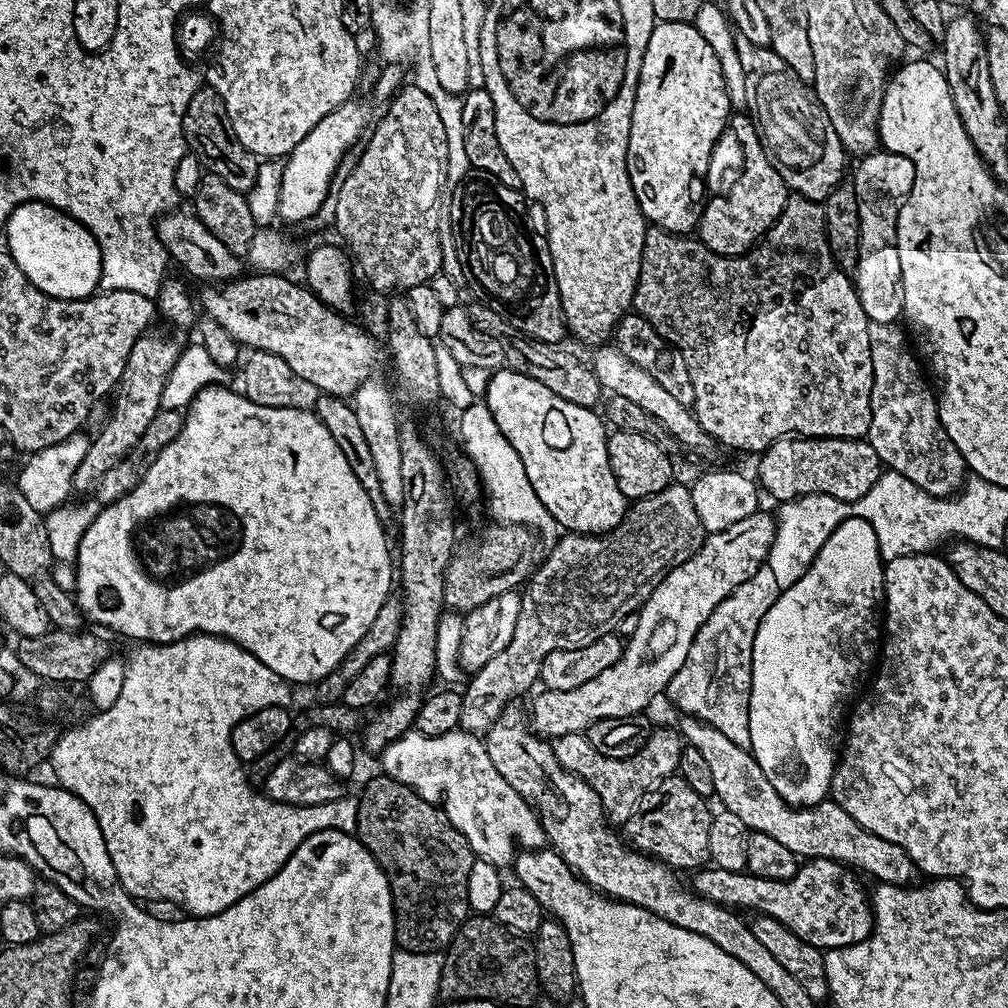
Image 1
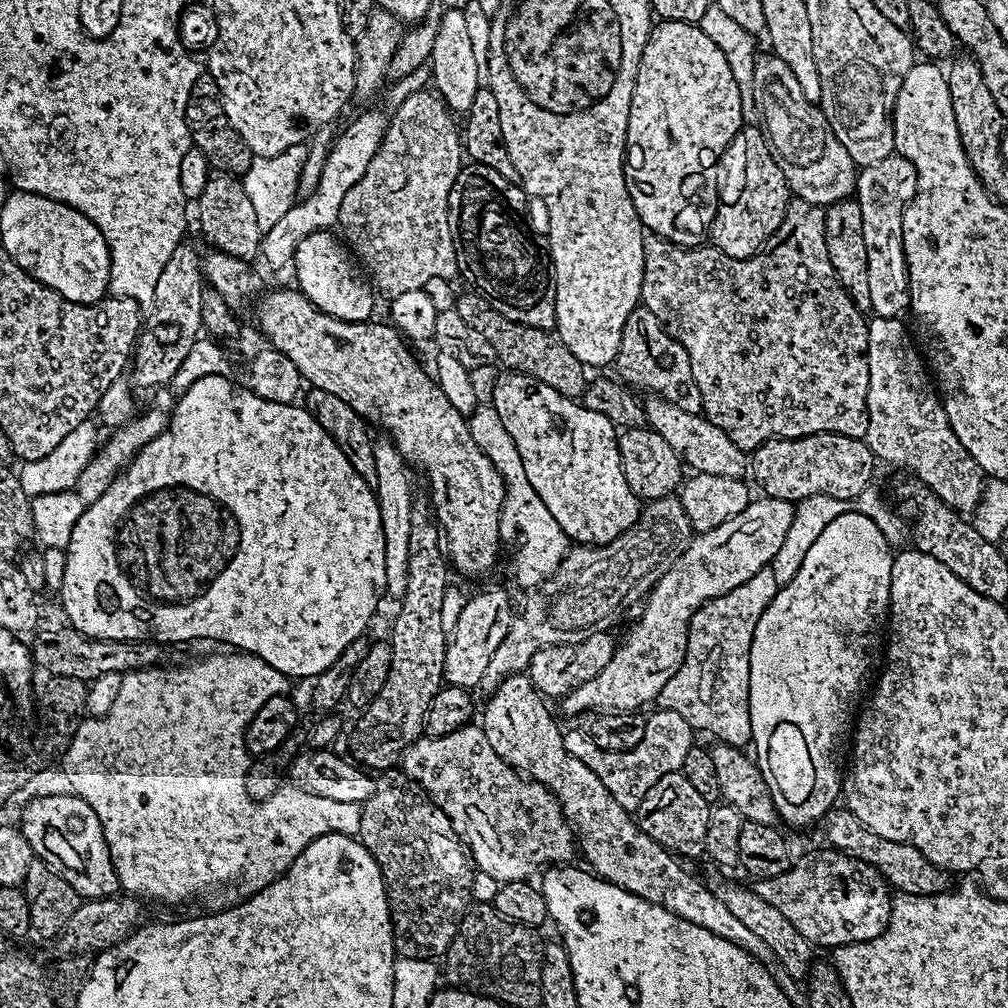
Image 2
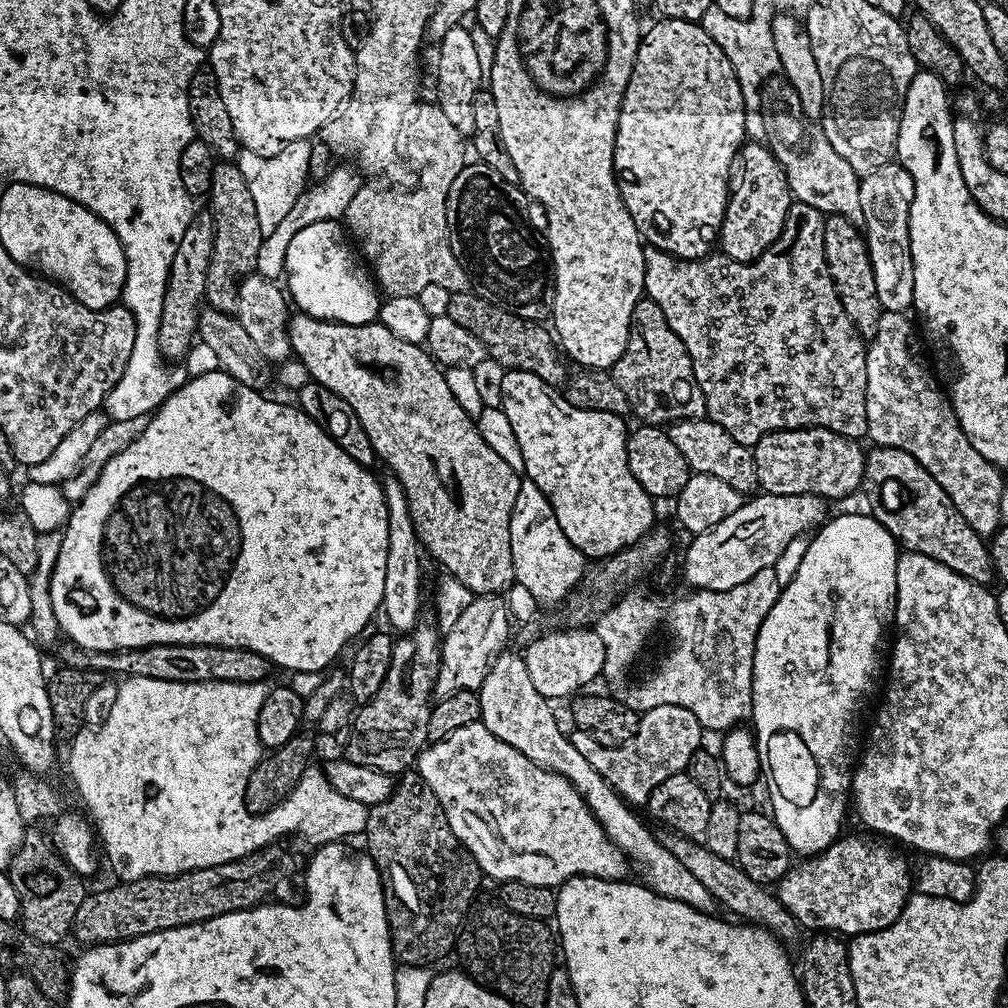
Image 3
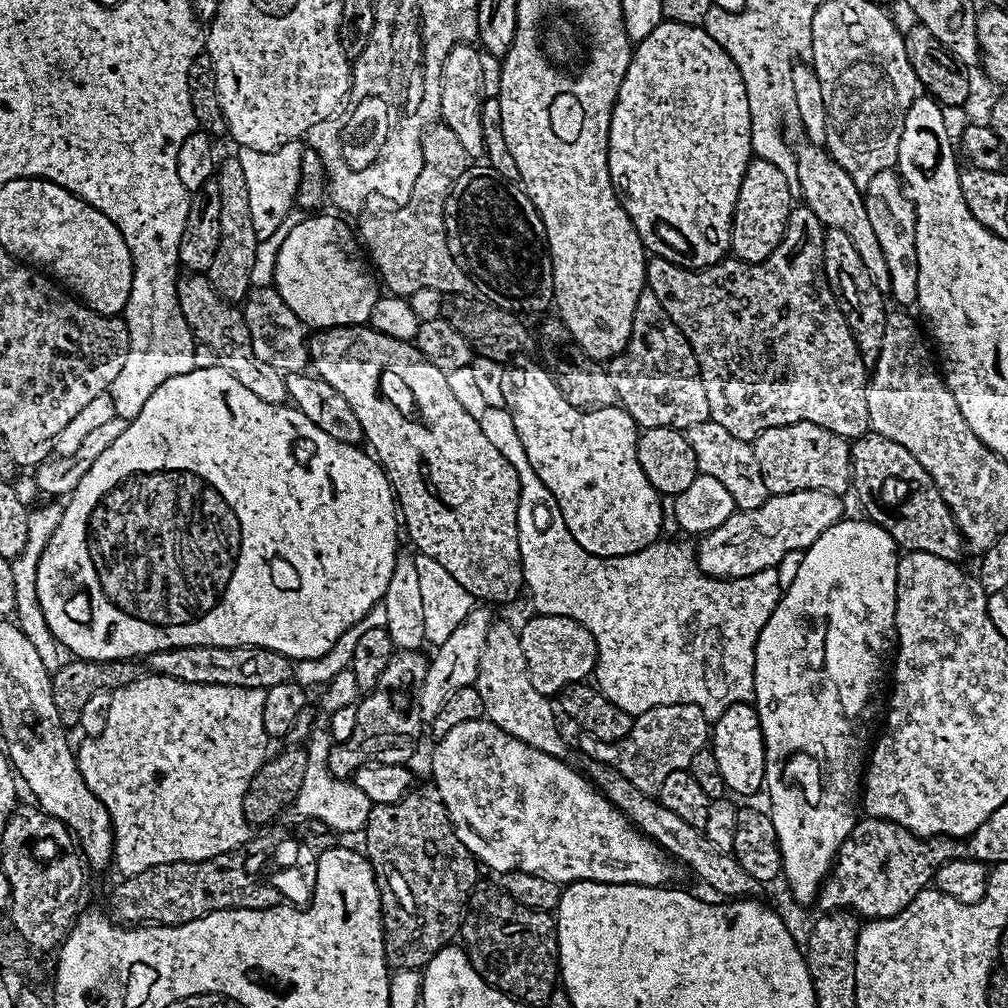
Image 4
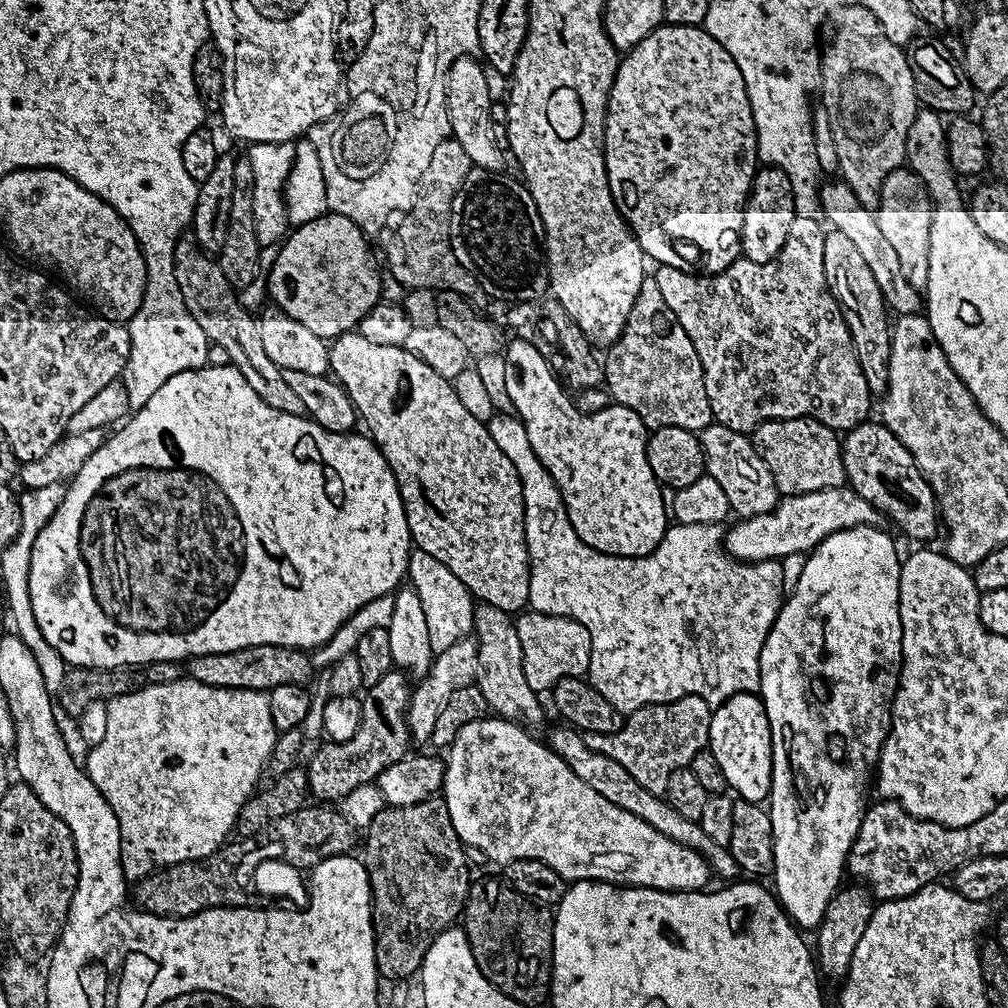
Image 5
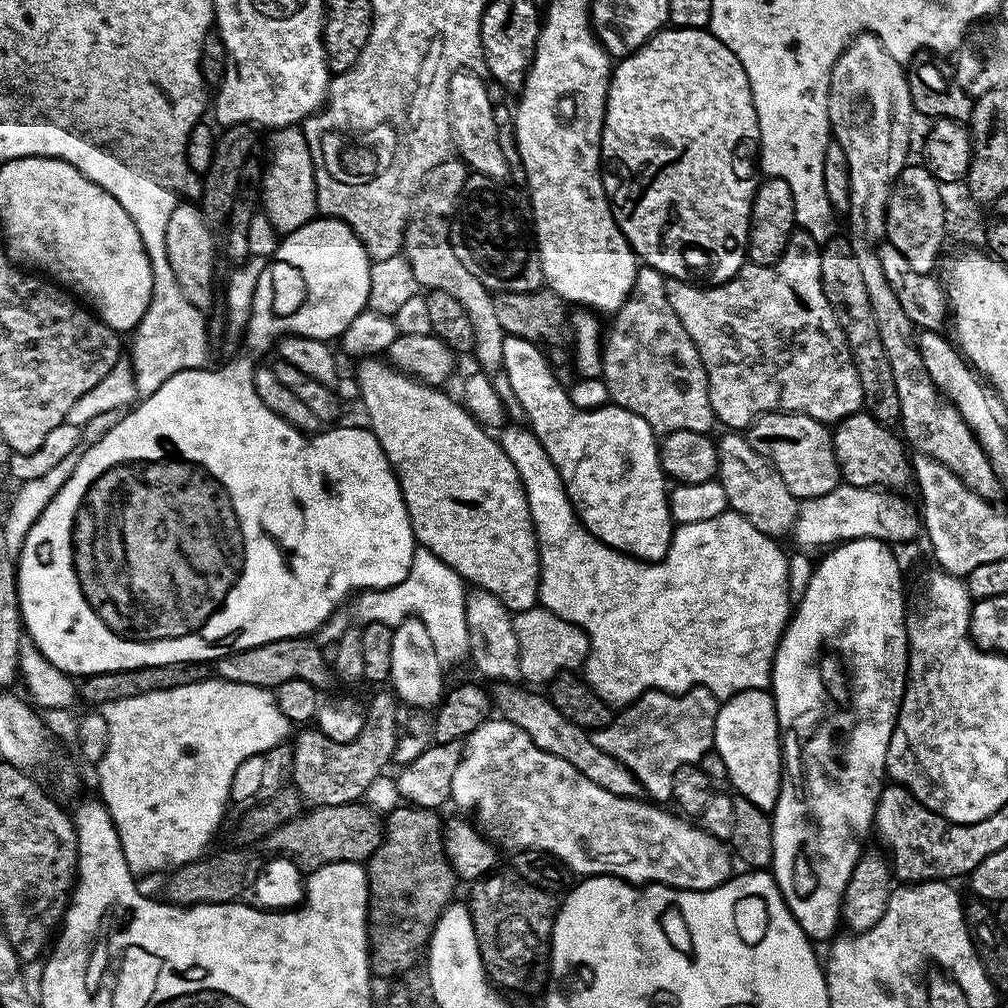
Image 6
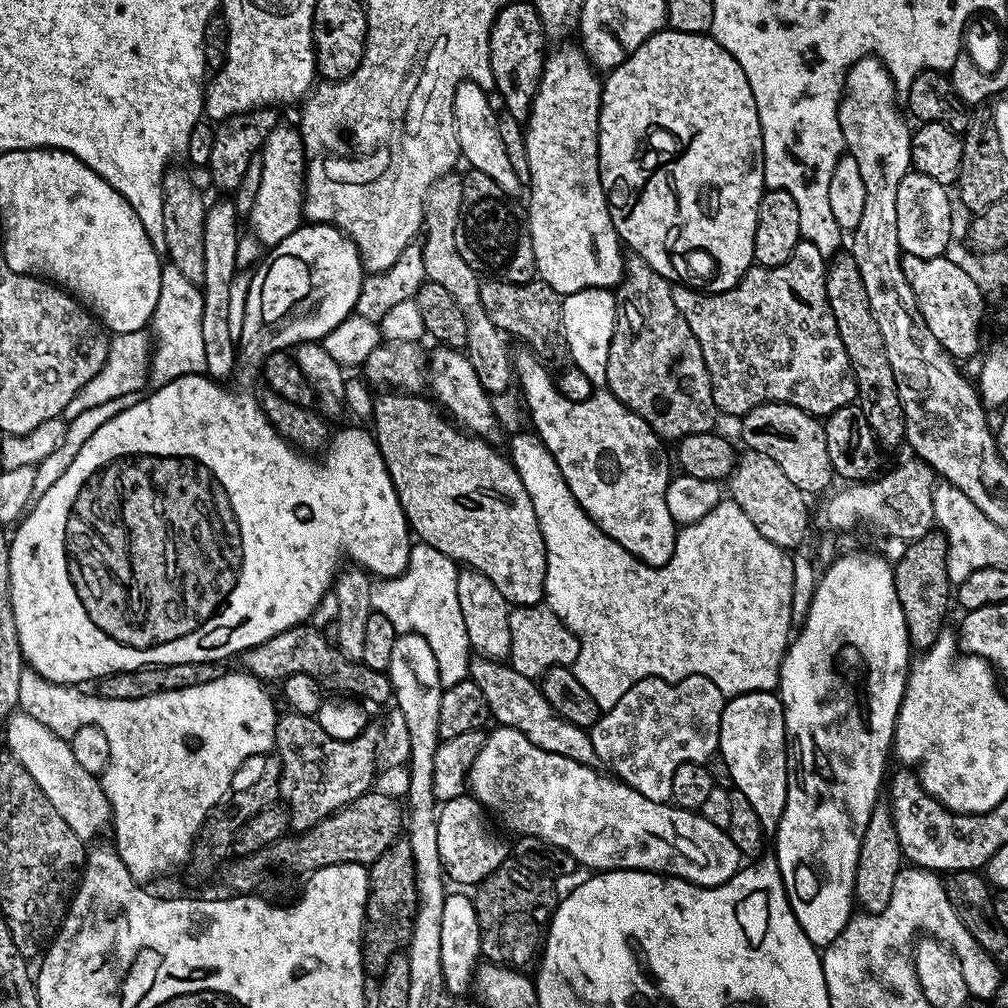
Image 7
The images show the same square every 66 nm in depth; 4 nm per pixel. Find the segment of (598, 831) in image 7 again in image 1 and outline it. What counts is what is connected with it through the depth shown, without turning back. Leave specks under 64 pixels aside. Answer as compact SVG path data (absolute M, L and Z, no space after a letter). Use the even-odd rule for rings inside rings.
M409 730L384 747L379 760L384 767L381 768L383 775L401 780L426 798L426 802L443 808L446 818L464 835L479 859L497 866L511 865L518 850L545 847L539 815L533 805L498 774L479 735L457 730L441 736L424 736Z

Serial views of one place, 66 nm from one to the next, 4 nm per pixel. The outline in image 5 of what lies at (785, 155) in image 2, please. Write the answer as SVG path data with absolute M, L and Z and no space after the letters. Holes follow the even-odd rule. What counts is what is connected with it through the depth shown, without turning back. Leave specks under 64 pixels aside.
M843 182L827 184L825 183L818 192L823 219L825 221L828 219L832 228L842 230L842 234L847 234L853 240L854 246L861 252L866 266L870 266L870 274L874 274L874 282L878 282L878 290L882 290L885 305L896 316L920 312L922 308L921 293L912 288L910 282L906 282L906 278L898 266L898 254L894 254L890 242L886 242L886 238L882 238L882 230L878 230L873 211L858 202L858 198L850 190L848 184Z

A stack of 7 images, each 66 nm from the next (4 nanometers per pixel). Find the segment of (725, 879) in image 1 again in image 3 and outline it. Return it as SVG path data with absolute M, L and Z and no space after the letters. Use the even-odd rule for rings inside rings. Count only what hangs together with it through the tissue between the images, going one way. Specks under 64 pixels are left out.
M846 836L838 838L824 852L800 862L804 864L797 863L789 868L787 876L783 876L775 885L774 891L782 906L786 906L801 929L808 931L809 928L809 933L839 934L844 938L855 938L866 932L881 932L899 918L901 910L909 902L914 888L914 876L910 868L908 872L907 862L884 844L871 844L860 836Z

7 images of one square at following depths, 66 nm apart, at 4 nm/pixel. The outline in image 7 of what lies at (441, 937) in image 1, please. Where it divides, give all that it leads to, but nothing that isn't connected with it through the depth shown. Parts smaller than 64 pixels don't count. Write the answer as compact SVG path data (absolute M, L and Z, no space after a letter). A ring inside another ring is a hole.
M401 838L387 848L368 868L368 901L364 907L364 934L360 938L362 962L369 977L384 975L386 962L395 952L404 952L414 930L416 917L416 875L414 858L407 839Z

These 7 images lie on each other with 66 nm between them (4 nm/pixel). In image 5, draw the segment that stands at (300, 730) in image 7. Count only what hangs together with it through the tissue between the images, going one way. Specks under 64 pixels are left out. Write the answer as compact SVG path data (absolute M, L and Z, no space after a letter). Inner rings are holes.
M399 670L390 671L382 682L370 685L367 692L368 697L364 696L362 700L361 724L357 733L344 744L324 742L313 754L312 761L306 764L311 795L321 796L324 799L321 801L339 802L356 787L373 783L383 768L398 762L409 751L406 715L408 699L412 697L409 677Z

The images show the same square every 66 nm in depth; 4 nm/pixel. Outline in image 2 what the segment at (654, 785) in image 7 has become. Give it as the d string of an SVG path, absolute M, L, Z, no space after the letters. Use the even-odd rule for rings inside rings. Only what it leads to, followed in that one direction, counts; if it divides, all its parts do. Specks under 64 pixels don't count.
M669 708L656 710L653 716L649 715L646 719L646 730L642 734L642 742L634 746L634 750L629 752L604 752L594 743L582 730L576 732L565 731L563 733L565 748L579 761L584 762L601 780L608 780L608 772L612 768L636 768L636 800L640 804L642 798L646 798L646 790L671 772L681 771L686 762L686 754L694 746L694 729L682 714L678 714Z

